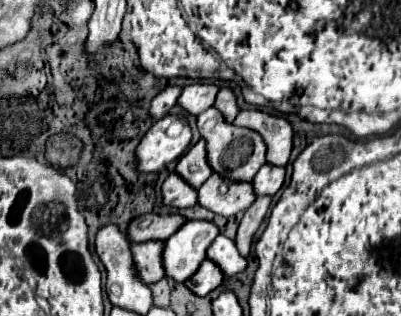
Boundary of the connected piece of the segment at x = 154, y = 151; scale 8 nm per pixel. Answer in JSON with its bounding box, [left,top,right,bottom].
[136,115,192,173]

